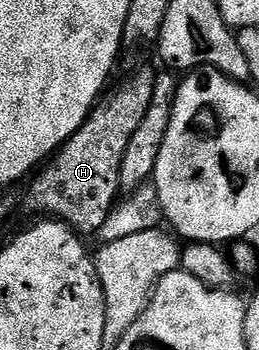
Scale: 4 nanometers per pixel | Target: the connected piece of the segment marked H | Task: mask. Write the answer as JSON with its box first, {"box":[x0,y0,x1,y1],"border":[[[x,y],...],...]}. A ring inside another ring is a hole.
{"box":[25,69,155,235],"border":[[[139,69],[111,94],[108,92],[83,120],[81,128],[38,170],[31,194],[25,197],[26,204],[28,201],[39,215],[70,225],[80,235],[98,234],[120,196],[121,159],[125,159],[125,147],[129,147],[129,139],[133,139],[153,103],[155,78],[154,72]]]}

